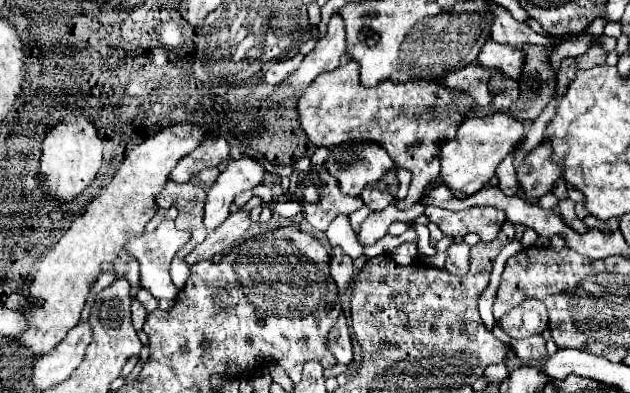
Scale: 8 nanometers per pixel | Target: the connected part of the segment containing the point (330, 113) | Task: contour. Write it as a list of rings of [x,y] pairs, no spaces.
[[[349,60],[345,66],[319,74],[301,94],[297,110],[299,110],[301,126],[307,134],[307,138],[315,146],[327,148],[327,146],[337,146],[337,144],[345,144],[345,142],[375,142],[381,148],[385,148],[385,152],[391,156],[391,160],[395,164],[411,170],[413,180],[409,186],[409,194],[397,202],[397,208],[409,208],[425,194],[427,188],[441,184],[439,146],[445,140],[455,138],[459,124],[473,116],[475,106],[473,106],[473,100],[465,92],[461,92],[461,94],[451,92],[433,80],[411,80],[407,84],[383,82],[383,84],[377,84],[375,88],[365,88],[359,82],[359,64],[355,60]]]

